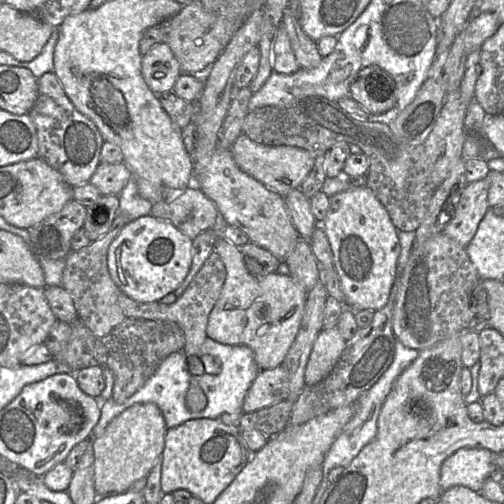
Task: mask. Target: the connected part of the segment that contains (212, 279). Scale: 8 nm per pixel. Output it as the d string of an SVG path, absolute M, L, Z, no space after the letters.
M212 251L182 296L180 296L173 304L166 305L161 302L139 303L132 300L122 292L118 298L118 304L126 318L171 321L176 323L181 328L185 336L183 351L187 357L189 372L192 375L202 375L207 372L205 371L205 365L203 367L203 363L201 361L201 357L204 356L201 353L201 346L207 338L206 327L208 317L220 296L225 277L225 266L219 255Z

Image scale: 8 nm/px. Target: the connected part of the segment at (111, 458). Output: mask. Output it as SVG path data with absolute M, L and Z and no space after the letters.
M153 403L134 404L114 417L100 437L92 438L97 496L124 493L135 481L146 478L162 456L166 431L163 415Z

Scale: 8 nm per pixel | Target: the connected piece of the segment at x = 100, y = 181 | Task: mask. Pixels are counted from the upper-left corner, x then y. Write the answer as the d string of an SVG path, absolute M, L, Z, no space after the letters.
M100 163L89 183L95 186L102 196L119 195L131 177L132 174L124 163Z

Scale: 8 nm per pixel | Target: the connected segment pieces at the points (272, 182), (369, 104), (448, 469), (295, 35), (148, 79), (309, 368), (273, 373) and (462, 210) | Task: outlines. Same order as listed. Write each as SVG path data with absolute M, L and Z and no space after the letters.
M241 134L231 145L230 151L237 166L267 189L284 198L291 190L300 188L311 171L315 157L307 150L295 146L265 146Z
M369 65L359 70L349 85L350 97L373 114L395 106L394 81L381 67Z
M460 448L447 457L440 469L440 487L445 491L453 486L465 486L481 492L485 480L496 474L493 465L494 453L485 448Z
M287 6L283 13L282 23L289 36L290 44L300 69L312 69L322 60L317 47L317 41L311 39L302 30L298 18L292 12L292 7Z
M161 42L142 55L141 73L149 89L160 93L172 90L182 71L170 47Z
M337 327L321 330L305 368L305 385L315 385L331 373L342 355L345 343Z
M281 366L260 371L249 390L243 405L243 413L256 412L276 405L289 397L289 379Z
M490 170L484 179L466 186L453 217L442 231L465 248L474 237L482 218L489 209L487 198L491 178Z

